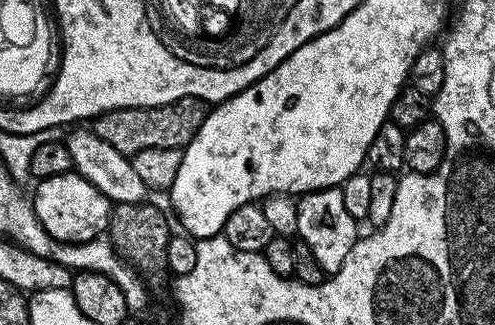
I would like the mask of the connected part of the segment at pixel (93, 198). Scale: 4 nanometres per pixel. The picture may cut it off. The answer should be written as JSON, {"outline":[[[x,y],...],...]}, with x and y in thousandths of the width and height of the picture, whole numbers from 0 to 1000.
{"outline":[[[149,523],[79,557],[71,575],[73,668],[111,738],[121,738],[129,751],[164,751],[176,738],[196,735],[216,705],[222,662],[220,615]]]}

